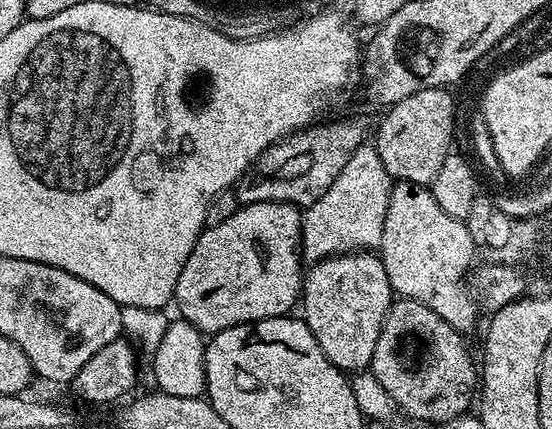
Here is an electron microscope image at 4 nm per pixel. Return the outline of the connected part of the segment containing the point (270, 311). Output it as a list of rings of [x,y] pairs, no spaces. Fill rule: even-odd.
[[[264,201],[263,203],[242,204],[229,219],[223,221],[218,226],[204,228],[191,251],[191,259],[183,263],[183,271],[179,275],[179,283],[175,294],[175,306],[190,321],[194,330],[200,331],[205,335],[212,335],[230,329],[236,325],[243,325],[247,321],[262,321],[268,317],[283,317],[290,312],[289,309],[298,304],[299,298],[303,292],[303,258],[301,256],[301,219],[303,213],[298,206],[282,201]]]

